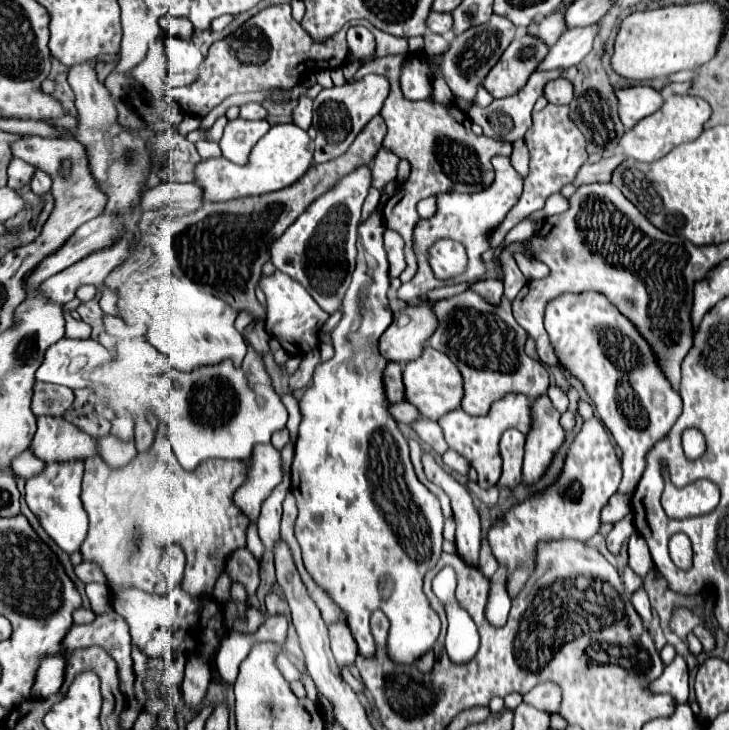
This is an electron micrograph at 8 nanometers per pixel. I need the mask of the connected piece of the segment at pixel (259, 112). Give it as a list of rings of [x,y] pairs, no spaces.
[[[246,103],[240,107],[240,117],[246,119],[266,119],[268,111],[260,103]]]

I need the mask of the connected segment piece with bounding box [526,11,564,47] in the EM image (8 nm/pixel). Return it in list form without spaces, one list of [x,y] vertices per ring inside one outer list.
[[[552,13],[548,17],[544,17],[540,23],[532,23],[526,27],[526,33],[544,41],[548,47],[554,45],[554,41],[558,41],[558,37],[562,35],[562,17],[564,13]]]

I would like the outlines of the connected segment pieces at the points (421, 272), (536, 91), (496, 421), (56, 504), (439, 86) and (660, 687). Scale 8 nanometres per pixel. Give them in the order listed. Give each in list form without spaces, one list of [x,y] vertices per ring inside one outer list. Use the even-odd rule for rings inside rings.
[[[492,157],[490,159],[492,167],[494,167],[494,181],[490,187],[486,187],[484,191],[466,195],[466,193],[440,193],[436,195],[436,213],[430,219],[422,219],[418,221],[418,225],[414,227],[414,251],[416,251],[416,259],[418,259],[418,271],[416,275],[398,289],[398,297],[402,301],[412,301],[422,297],[426,291],[436,289],[436,287],[444,287],[444,285],[452,285],[452,283],[462,283],[462,281],[474,281],[480,279],[486,273],[486,267],[480,259],[480,255],[484,251],[490,249],[490,245],[486,243],[486,233],[490,233],[490,229],[494,229],[496,225],[500,225],[500,221],[506,217],[506,213],[516,205],[520,193],[522,193],[522,177],[516,173],[516,169],[510,165],[508,157]],[[438,239],[452,239],[452,241],[462,241],[462,245],[466,247],[466,255],[468,255],[468,265],[466,271],[458,277],[452,279],[438,279],[428,263],[428,249],[432,241]]]
[[[532,73],[528,83],[506,99],[494,99],[486,109],[474,109],[472,121],[484,127],[484,135],[492,139],[504,139],[514,143],[522,139],[532,125],[530,113],[536,99],[542,95],[542,85],[550,79],[558,79],[560,73]]]
[[[508,393],[506,397],[494,401],[490,411],[482,417],[474,417],[474,415],[464,413],[462,409],[454,409],[454,411],[446,413],[438,423],[444,431],[448,447],[458,451],[464,459],[470,461],[470,465],[478,471],[478,485],[482,489],[488,489],[498,483],[501,475],[502,459],[498,443],[502,434],[510,427],[514,427],[522,433],[530,431],[530,413],[528,411],[530,411],[530,401],[526,395]]]
[[[64,461],[64,463],[46,465],[46,469],[40,475],[26,479],[26,493],[24,493],[26,505],[38,517],[42,529],[66,553],[78,551],[88,533],[88,517],[80,503],[82,469],[84,469],[82,461]]]
[[[440,75],[434,77],[432,87],[434,87],[434,93],[432,93],[434,101],[438,101],[438,103],[450,103],[450,101],[452,101],[452,91],[448,89],[446,81],[444,81]]]
[[[676,657],[662,673],[658,681],[650,687],[654,693],[668,693],[678,703],[688,701],[688,667],[682,657]]]

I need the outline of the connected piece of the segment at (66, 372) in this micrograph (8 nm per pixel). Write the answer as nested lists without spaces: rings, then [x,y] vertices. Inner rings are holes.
[[[60,339],[46,349],[36,379],[66,385],[70,389],[88,387],[88,373],[110,361],[110,353],[92,339]]]

